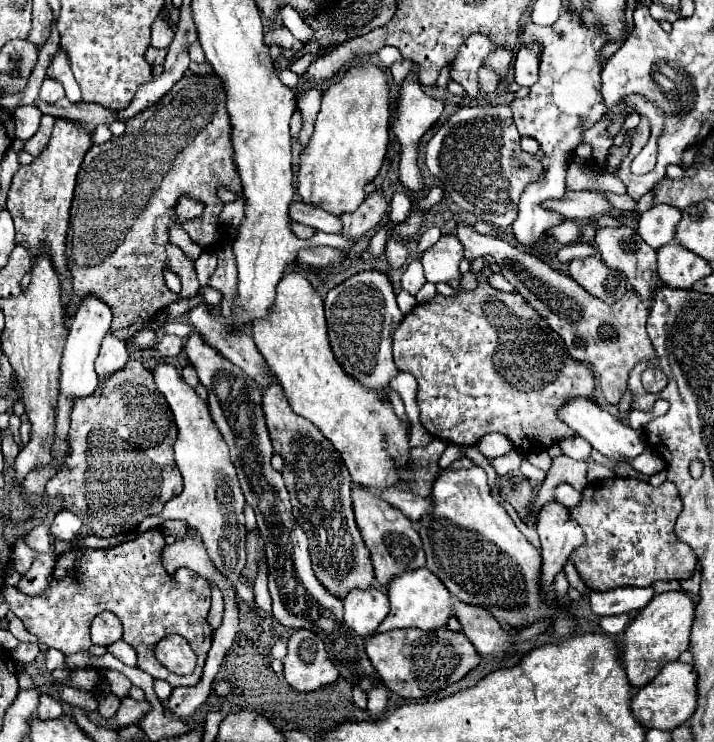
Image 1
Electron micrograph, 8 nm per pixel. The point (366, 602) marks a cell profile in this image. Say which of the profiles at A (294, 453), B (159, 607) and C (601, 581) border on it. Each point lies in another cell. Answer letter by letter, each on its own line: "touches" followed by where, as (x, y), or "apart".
A: touches (355, 588)
B: apart
C: apart

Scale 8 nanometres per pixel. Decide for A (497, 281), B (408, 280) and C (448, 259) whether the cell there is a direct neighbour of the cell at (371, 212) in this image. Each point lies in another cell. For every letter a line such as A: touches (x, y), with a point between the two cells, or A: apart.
A: apart
B: apart
C: apart

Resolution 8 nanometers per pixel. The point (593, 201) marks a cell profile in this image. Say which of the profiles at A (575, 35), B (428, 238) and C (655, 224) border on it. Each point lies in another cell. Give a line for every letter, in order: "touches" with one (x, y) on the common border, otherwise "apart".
A: touches (551, 208)
B: apart
C: apart

